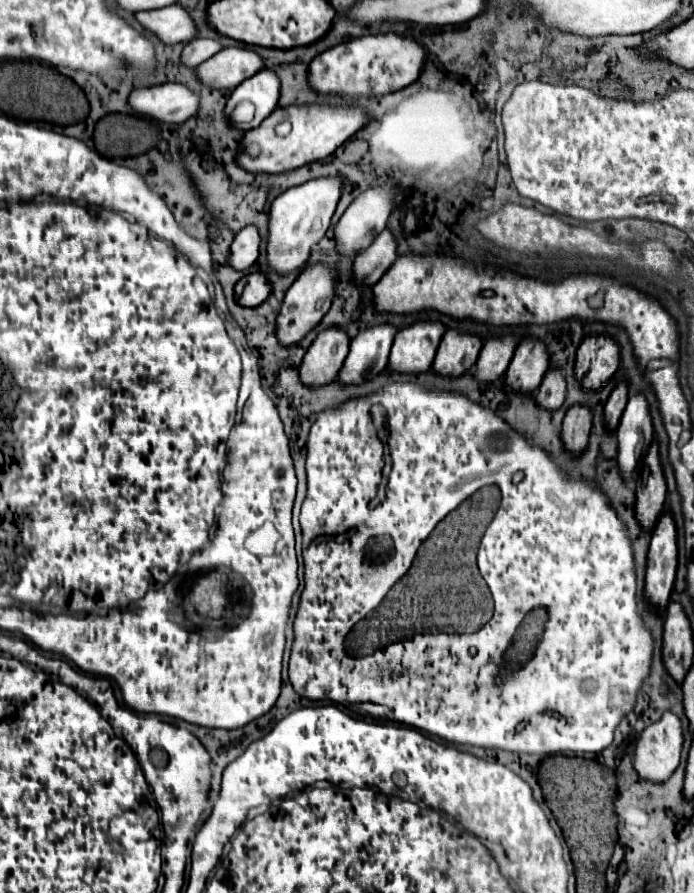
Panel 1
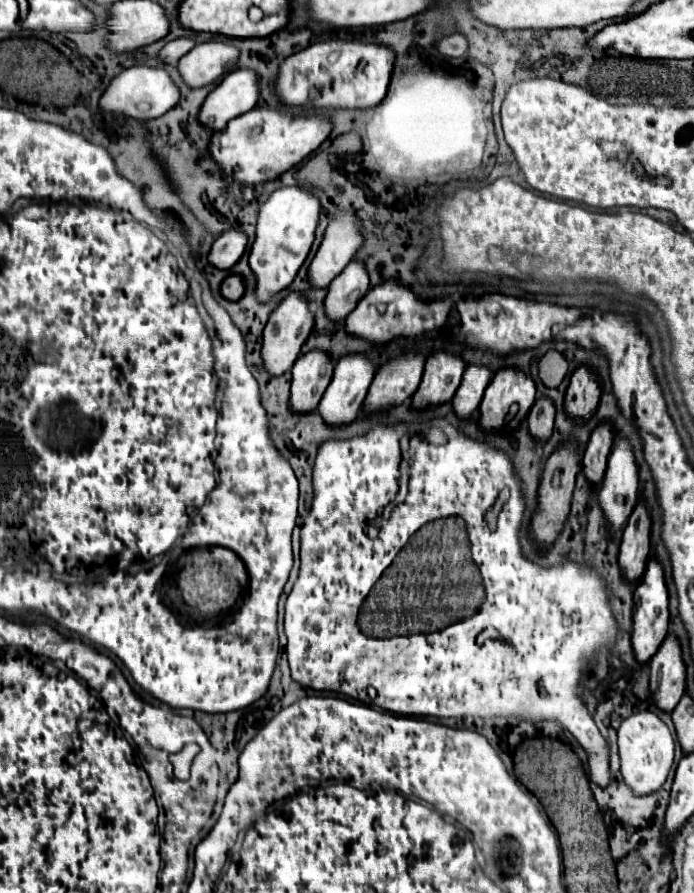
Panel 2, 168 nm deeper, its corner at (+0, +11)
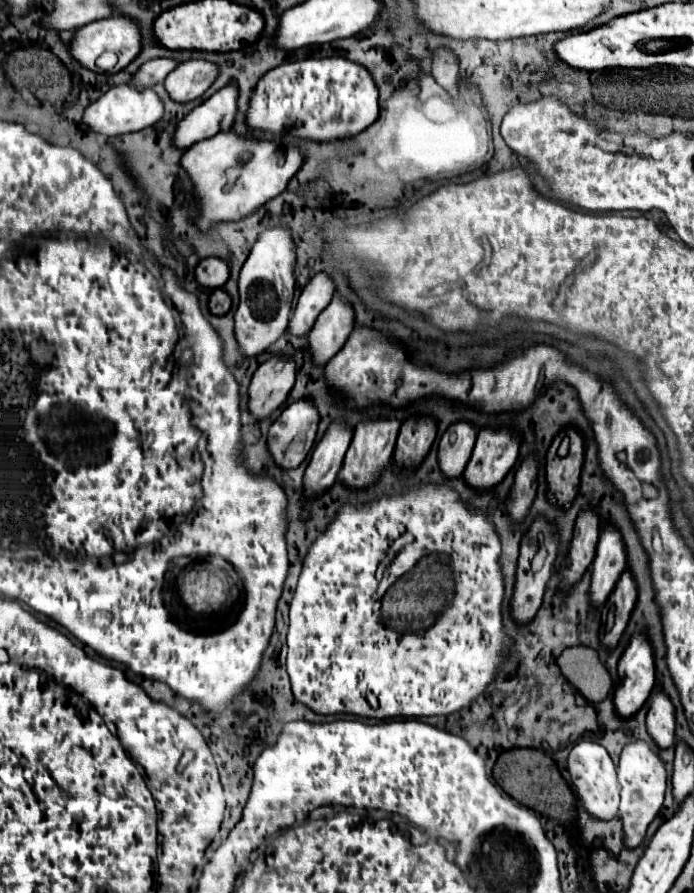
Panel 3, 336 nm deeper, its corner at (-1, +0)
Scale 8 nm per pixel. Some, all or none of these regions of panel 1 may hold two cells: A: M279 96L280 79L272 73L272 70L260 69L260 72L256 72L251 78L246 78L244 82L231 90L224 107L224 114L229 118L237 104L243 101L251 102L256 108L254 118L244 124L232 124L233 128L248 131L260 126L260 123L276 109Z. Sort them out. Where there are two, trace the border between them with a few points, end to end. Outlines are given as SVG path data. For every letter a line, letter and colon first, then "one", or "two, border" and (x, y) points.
A: one

